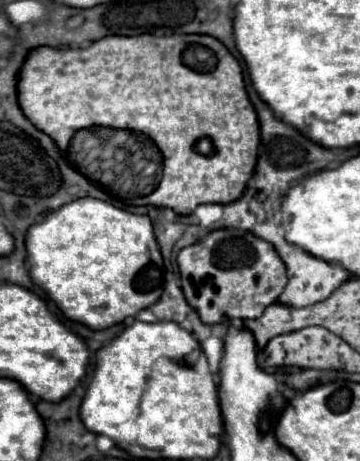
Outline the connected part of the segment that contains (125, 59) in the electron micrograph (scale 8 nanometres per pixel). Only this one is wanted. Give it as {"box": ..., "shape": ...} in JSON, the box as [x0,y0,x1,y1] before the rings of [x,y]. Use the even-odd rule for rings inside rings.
{"box":[18,34,260,214],"shape":[[[198,34],[184,36],[106,36],[98,42],[92,42],[88,48],[78,50],[56,50],[50,46],[36,48],[28,54],[18,82],[18,100],[26,118],[42,132],[52,136],[60,150],[68,148],[70,138],[90,126],[108,126],[108,128],[124,128],[150,136],[160,152],[164,154],[164,172],[158,188],[150,196],[140,196],[146,200],[128,200],[124,202],[134,206],[162,206],[172,208],[176,214],[192,214],[200,204],[230,204],[236,202],[248,180],[254,176],[254,168],[258,162],[258,146],[260,146],[260,124],[254,106],[248,100],[242,68],[236,58],[228,52],[228,48],[212,38]],[[192,46],[204,46],[214,52],[216,66],[208,72],[198,72],[184,62],[184,52]],[[198,138],[208,138],[212,142],[212,152],[198,152]]]}

